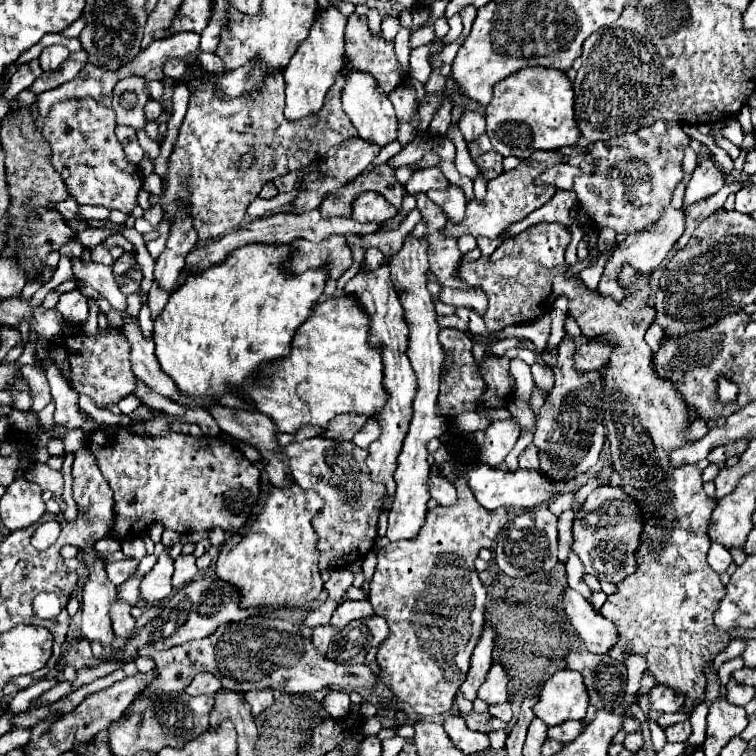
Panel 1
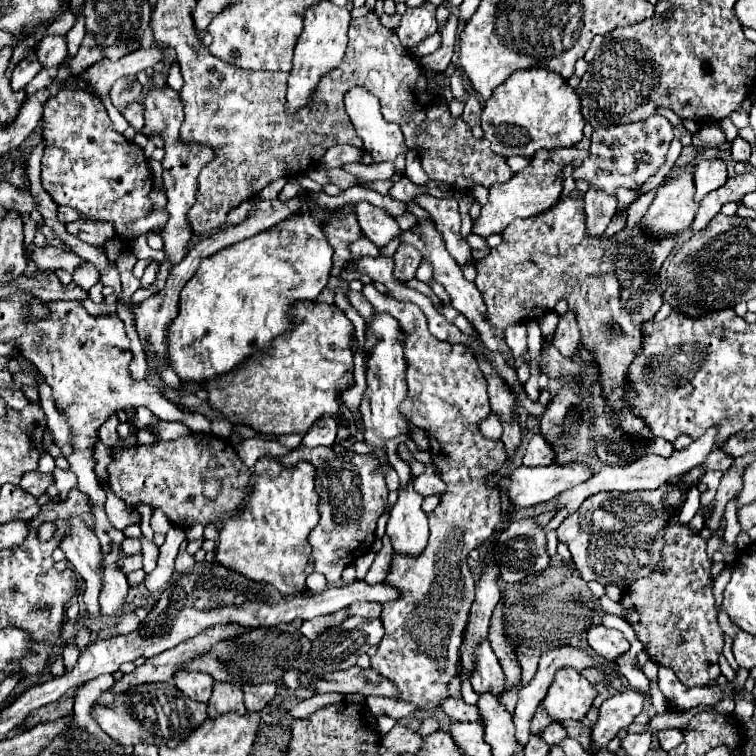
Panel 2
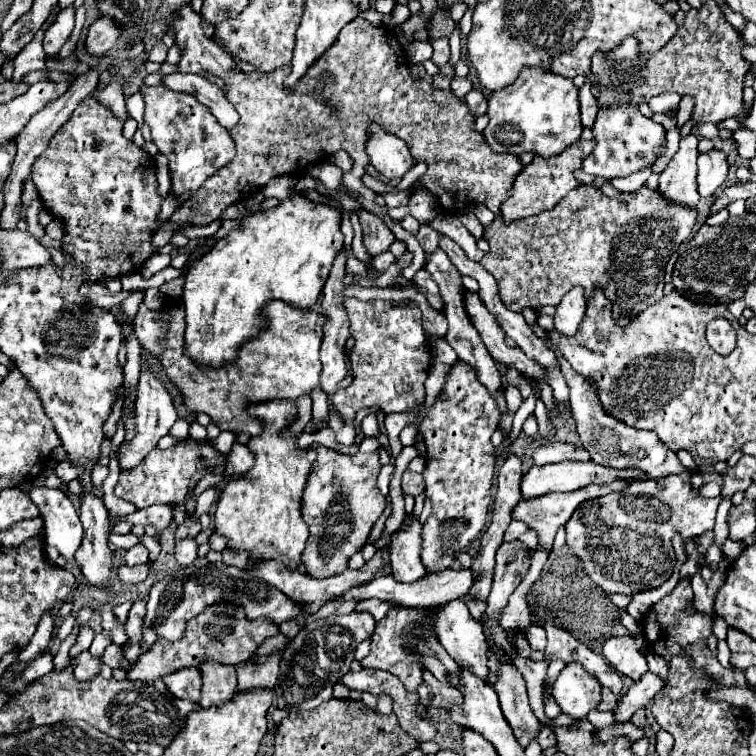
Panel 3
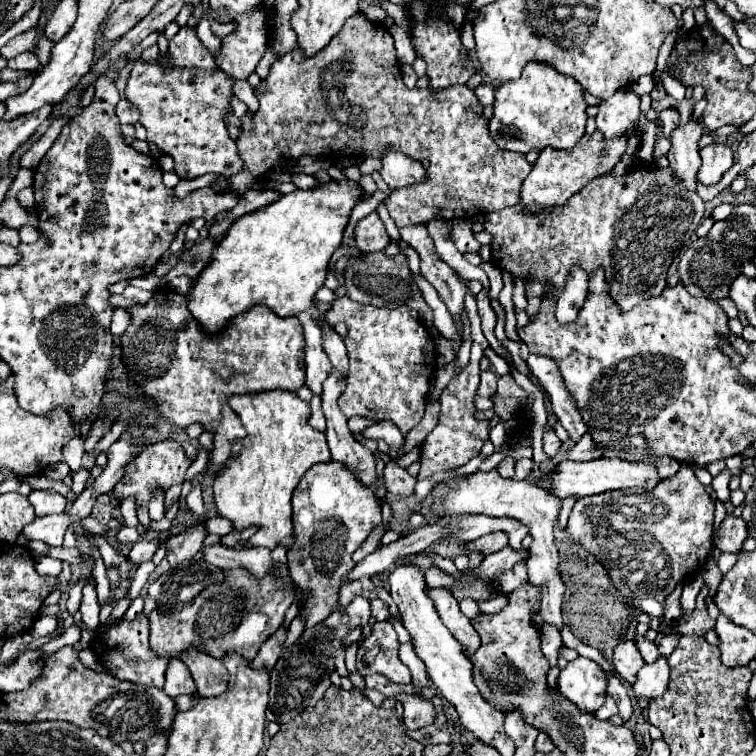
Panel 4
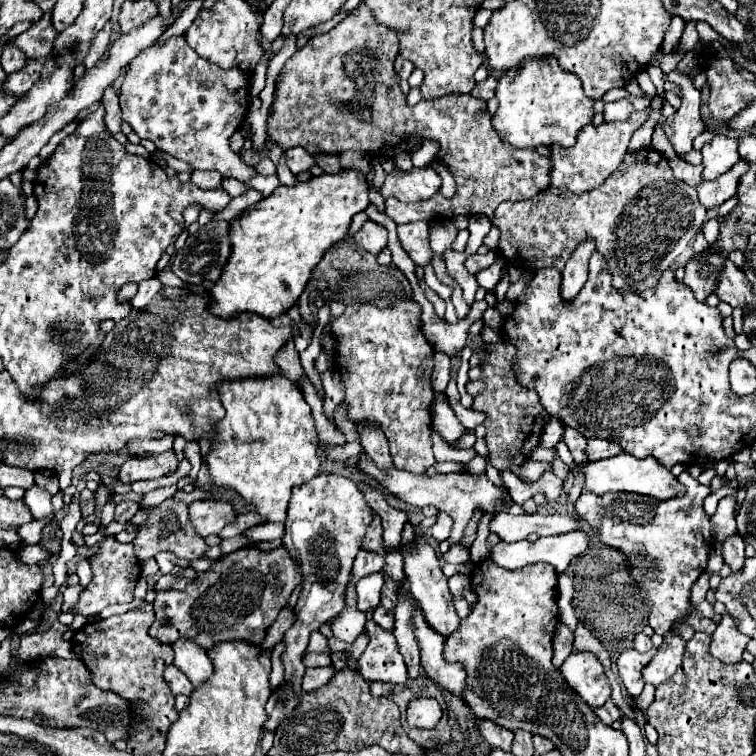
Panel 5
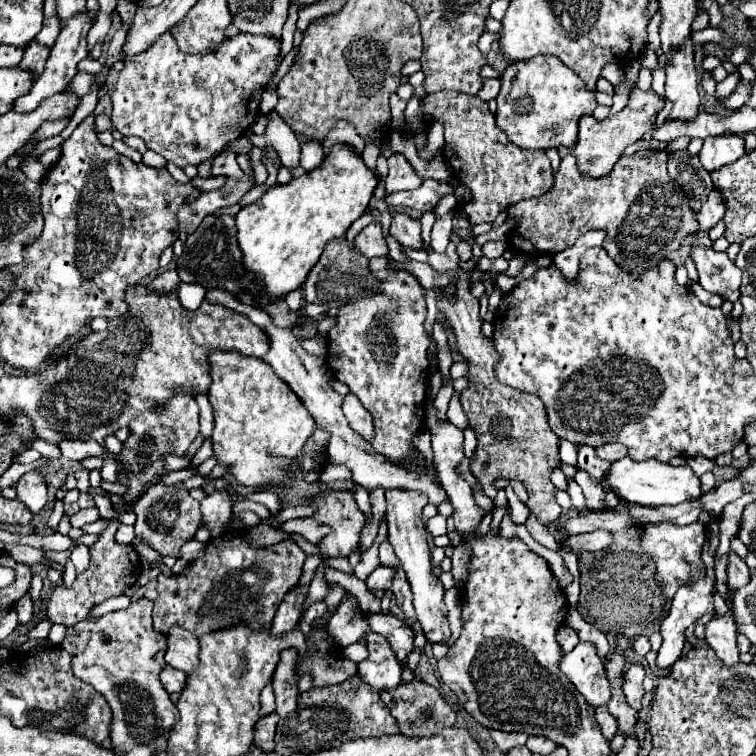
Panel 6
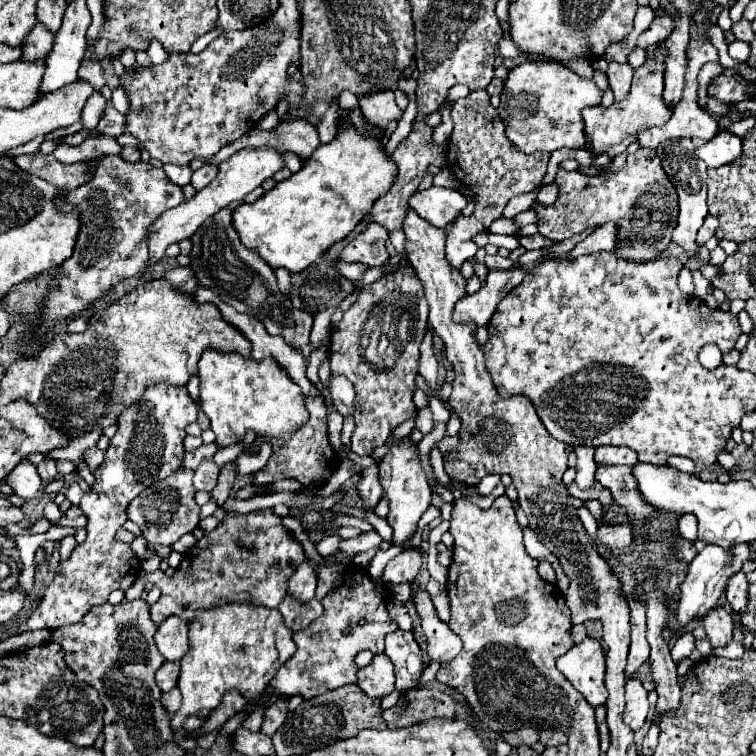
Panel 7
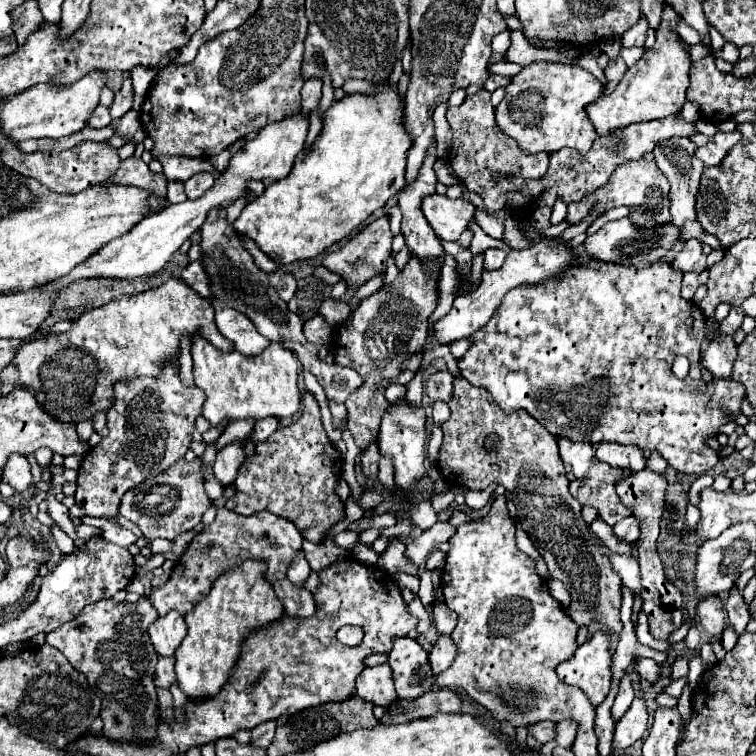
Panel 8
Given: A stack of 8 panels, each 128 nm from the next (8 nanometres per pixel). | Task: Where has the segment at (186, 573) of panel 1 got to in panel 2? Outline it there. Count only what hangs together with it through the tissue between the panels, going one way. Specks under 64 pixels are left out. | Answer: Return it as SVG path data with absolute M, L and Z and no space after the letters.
M180 552L178 556L176 556L176 572L178 574L186 574L186 572L190 572L192 568L194 568L194 556L190 556L188 552Z

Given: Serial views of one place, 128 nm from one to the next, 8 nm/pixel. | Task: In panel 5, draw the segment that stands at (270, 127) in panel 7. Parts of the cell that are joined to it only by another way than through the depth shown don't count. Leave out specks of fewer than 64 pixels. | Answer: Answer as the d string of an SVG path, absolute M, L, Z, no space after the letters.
M292 148L286 152L286 160L288 160L288 168L292 170L292 174L300 174L304 170L310 170L316 162L314 162L314 156L304 152L304 148Z

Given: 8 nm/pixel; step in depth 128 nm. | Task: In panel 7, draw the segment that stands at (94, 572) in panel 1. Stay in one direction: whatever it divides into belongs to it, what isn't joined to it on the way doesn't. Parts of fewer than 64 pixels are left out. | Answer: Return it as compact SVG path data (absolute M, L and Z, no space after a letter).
M22 460L22 464L18 464L18 468L14 468L14 472L10 472L10 476L6 476L6 482L12 486L12 490L24 502L38 498L38 494L42 490L42 478L38 476L36 466L26 460Z

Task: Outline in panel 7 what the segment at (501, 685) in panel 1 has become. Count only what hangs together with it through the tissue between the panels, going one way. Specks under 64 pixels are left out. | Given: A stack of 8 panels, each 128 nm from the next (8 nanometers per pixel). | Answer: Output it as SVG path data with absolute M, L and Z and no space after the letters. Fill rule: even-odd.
M408 438L402 440L398 446L394 446L382 458L382 462L380 462L380 484L384 488L384 494L386 494L388 506L390 506L390 512L388 512L386 520L394 530L392 544L406 546L418 530L420 516L428 510L428 506L432 502L432 490L430 490L426 474L420 468L420 462L418 462L418 456L416 456L416 446ZM426 590L414 592L414 606L422 620L422 630L428 642L428 654L432 660L444 664L458 656L462 650L462 640L448 628L446 622L442 622L436 614L436 608L432 604L432 598Z

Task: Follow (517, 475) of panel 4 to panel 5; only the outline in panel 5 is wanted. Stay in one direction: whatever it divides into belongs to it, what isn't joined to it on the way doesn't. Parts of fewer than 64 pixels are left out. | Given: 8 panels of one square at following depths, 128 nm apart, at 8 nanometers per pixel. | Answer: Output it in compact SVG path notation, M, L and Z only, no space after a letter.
M528 460L528 462L524 462L520 466L520 480L524 480L524 482L536 482L542 476L542 472L548 470L548 468L552 468L548 462Z

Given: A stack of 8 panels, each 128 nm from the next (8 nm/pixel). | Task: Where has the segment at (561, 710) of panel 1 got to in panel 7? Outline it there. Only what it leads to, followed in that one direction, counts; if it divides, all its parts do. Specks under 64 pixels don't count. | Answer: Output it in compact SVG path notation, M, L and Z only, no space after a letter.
M584 638L580 644L574 644L564 656L558 658L556 666L588 700L588 704L594 708L606 704L608 696L604 686L604 648L598 640Z

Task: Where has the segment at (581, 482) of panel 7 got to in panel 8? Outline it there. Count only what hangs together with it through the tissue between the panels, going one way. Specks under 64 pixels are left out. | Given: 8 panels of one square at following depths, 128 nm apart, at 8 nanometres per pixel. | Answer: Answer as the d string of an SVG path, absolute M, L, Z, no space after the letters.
M558 438L558 446L560 446L560 456L566 464L572 466L572 474L582 480L588 470L592 468L594 462L594 446L586 444L586 442L570 442L566 438Z

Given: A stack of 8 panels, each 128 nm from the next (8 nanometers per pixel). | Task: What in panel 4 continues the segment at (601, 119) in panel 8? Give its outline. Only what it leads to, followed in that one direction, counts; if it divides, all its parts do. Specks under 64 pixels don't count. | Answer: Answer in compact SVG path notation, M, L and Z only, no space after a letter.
M598 130L590 136L584 134L572 150L566 152L554 152L552 148L542 150L536 164L532 166L532 172L522 184L520 206L524 214L536 214L548 208L562 206L574 192L584 188L590 180L610 172L624 154L624 150L626 150L626 140L614 140L614 144L606 144L606 140L602 140L602 134Z

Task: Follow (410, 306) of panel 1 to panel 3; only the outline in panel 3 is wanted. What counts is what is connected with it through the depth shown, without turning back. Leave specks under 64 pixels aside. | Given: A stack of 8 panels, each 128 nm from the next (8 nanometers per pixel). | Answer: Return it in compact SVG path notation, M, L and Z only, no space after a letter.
M408 514L404 518L398 532L392 534L392 540L388 546L390 546L388 548L390 566L396 580L414 582L426 574L426 568L420 560L422 522L414 518L414 514Z

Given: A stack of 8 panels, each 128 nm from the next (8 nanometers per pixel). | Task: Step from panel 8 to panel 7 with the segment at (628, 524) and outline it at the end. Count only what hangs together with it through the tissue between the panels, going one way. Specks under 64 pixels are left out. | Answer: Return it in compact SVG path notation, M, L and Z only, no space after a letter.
M602 526L596 532L596 540L612 550L620 550L632 542L632 528L630 526Z

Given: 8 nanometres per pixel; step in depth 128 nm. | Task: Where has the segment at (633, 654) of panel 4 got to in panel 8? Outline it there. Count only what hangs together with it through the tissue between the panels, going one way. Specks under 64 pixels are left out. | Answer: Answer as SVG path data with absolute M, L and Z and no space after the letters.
M636 696L632 706L626 710L626 714L616 724L612 746L616 750L624 750L636 740L640 740L644 736L644 730L648 728L648 716L650 714L646 708L646 700L642 696Z

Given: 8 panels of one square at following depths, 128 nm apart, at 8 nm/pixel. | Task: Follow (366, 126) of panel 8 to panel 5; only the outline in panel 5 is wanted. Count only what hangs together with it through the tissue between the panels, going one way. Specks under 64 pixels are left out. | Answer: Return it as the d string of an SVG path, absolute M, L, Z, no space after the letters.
M344 170L340 174L322 174L308 182L298 182L296 186L280 186L274 190L274 194L264 198L264 208L246 208L230 222L232 254L222 270L222 276L216 282L204 280L204 286L212 296L208 312L220 318L232 318L240 312L264 312L264 316L268 312L266 318L278 318L280 314L286 314L298 302L324 254L336 242L344 240L352 216L366 210L368 204L370 200L366 178L356 170Z

